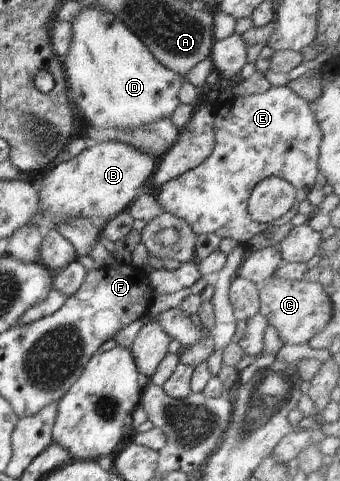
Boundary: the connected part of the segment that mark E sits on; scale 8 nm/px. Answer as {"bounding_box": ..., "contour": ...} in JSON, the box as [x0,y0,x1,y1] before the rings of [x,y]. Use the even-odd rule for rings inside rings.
{"bounding_box":[157,85,322,246],"contour":[[[288,85],[270,87],[265,93],[245,97],[233,97],[229,103],[224,103],[213,113],[215,120],[215,143],[210,156],[184,174],[169,180],[159,186],[160,193],[157,201],[164,213],[170,213],[185,220],[197,234],[217,234],[220,238],[234,238],[243,246],[247,246],[250,239],[257,234],[267,231],[270,227],[277,227],[286,223],[298,213],[300,202],[307,198],[308,191],[314,185],[314,178],[318,176],[319,144],[322,142],[322,131],[313,115],[311,104],[294,94]],[[278,176],[287,180],[297,192],[296,201],[290,210],[271,223],[257,223],[247,211],[251,190],[264,178]]]}

